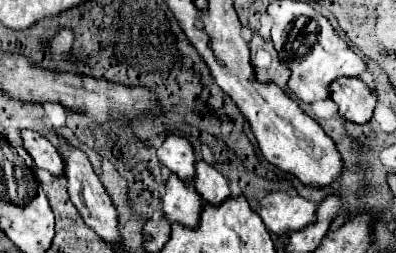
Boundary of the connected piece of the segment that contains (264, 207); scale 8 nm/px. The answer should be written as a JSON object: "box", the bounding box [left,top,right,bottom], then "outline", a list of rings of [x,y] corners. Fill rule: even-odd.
{"box":[259,191,317,235],"outline":[[[271,191],[261,201],[259,215],[265,227],[275,235],[291,235],[315,219],[317,205],[301,195]]]}

